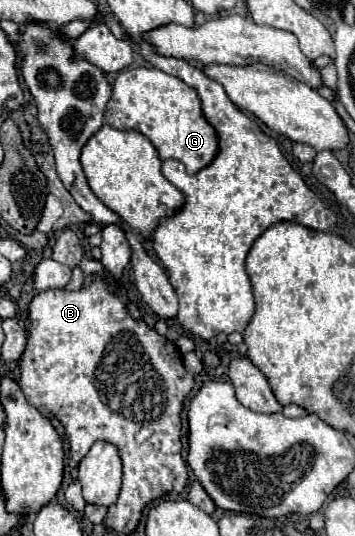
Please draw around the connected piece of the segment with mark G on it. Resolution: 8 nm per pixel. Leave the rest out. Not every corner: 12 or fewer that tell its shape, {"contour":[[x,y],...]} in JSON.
{"contour":[[159,69],[121,71],[105,119],[187,173],[219,135],[197,91]]}

